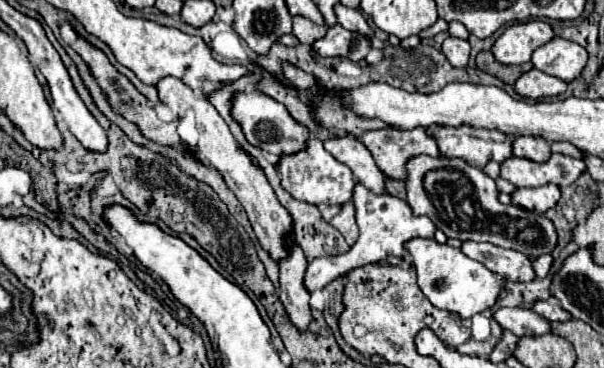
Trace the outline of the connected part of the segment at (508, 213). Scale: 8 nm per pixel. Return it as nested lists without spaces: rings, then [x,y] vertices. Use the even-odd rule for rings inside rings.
[[[418,155],[408,159],[406,163],[406,201],[412,207],[414,215],[426,215],[432,219],[432,223],[436,223],[436,227],[440,231],[444,231],[446,237],[454,237],[460,241],[490,241],[494,245],[500,247],[508,247],[508,249],[516,249],[528,257],[538,257],[542,253],[550,253],[552,247],[556,245],[556,229],[552,225],[552,221],[548,221],[544,215],[534,213],[534,211],[526,211],[522,207],[516,205],[502,205],[498,201],[498,189],[494,179],[490,179],[482,169],[470,167],[464,159],[456,159],[456,157],[430,157],[430,155]]]

